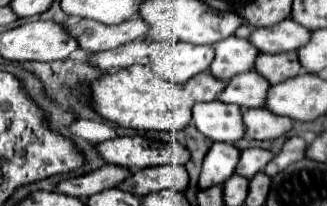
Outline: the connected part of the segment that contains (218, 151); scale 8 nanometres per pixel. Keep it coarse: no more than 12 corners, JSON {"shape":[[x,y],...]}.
{"shape":[[214,142],[204,158],[198,186],[224,184],[240,150]]}

